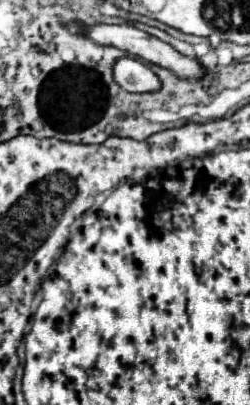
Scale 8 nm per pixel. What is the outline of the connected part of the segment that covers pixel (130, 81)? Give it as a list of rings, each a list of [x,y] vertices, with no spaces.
[[[121,58],[117,60],[113,68],[115,82],[127,90],[127,92],[157,92],[161,88],[161,80],[157,74],[143,62],[137,62],[135,58]]]

